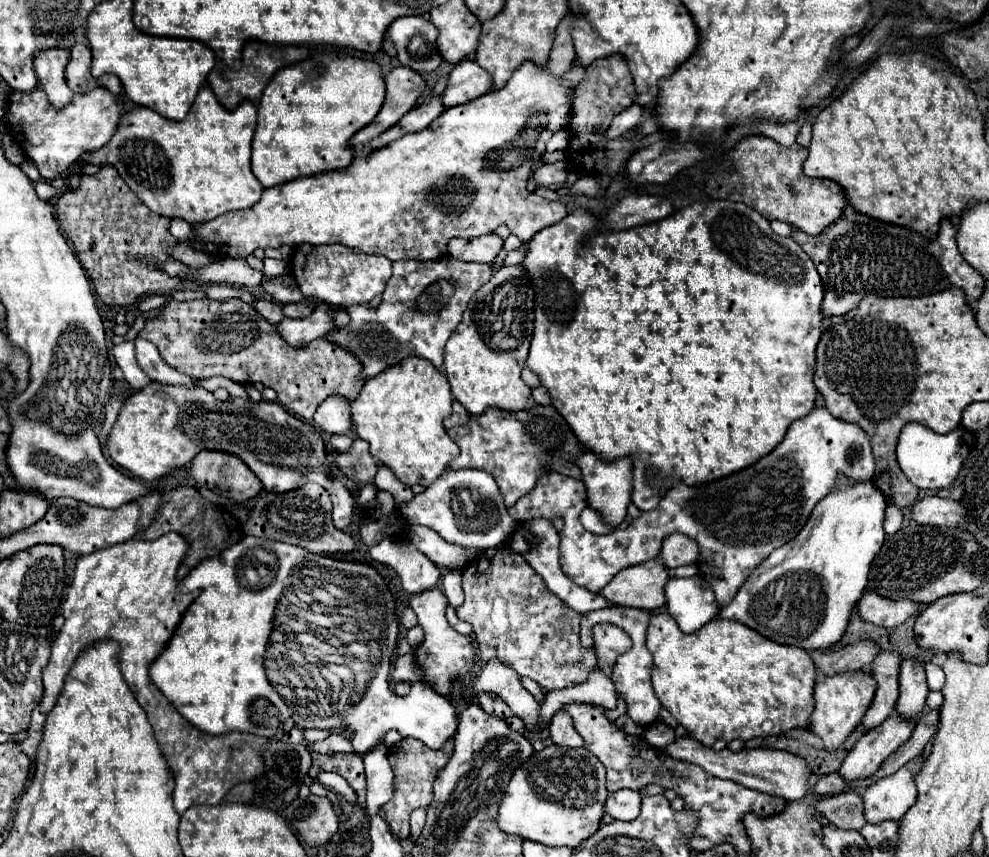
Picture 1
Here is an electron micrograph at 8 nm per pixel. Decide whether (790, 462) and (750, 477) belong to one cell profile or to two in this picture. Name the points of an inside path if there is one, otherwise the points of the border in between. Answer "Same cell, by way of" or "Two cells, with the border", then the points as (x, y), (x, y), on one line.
Same cell, by way of (768, 466)

